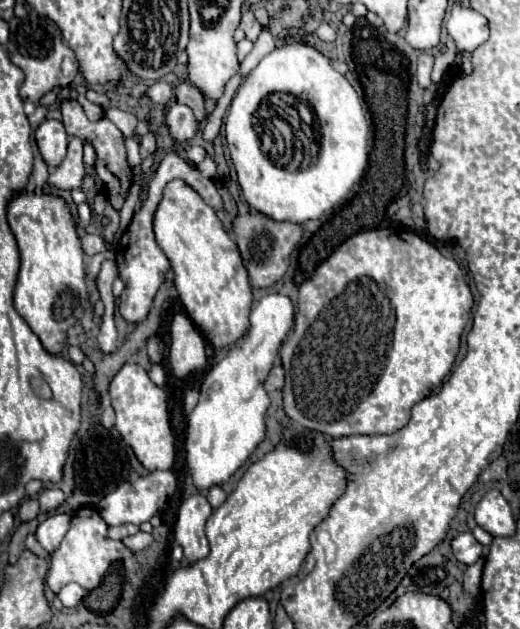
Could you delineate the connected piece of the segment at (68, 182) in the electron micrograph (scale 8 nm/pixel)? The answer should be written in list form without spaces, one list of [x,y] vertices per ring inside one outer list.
[[[70,136],[68,140],[68,154],[64,158],[64,162],[50,174],[48,182],[56,188],[64,188],[64,190],[72,190],[72,188],[80,188],[80,182],[84,178],[84,162],[82,162],[82,148],[84,148],[84,140]]]

